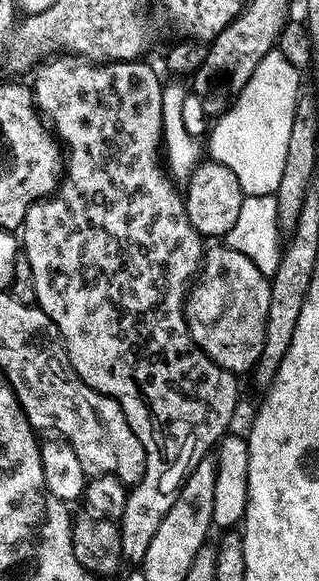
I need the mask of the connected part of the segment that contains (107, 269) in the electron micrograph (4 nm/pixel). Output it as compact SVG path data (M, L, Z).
M54 55L49 59L41 62L33 70L32 76L34 76L34 85L32 84L32 92L34 95L34 107L38 110L39 114L44 118L45 124L52 130L55 138L64 146L64 172L59 180L57 189L50 194L49 197L43 197L41 201L37 201L32 207L28 207L25 219L22 220L20 226L20 245L28 257L28 263L31 264L32 275L37 279L43 279L43 277L50 277L50 301L54 305L63 305L66 308L66 313L70 317L74 317L74 349L72 345L72 353L76 358L79 366L86 365L84 372L82 373L82 381L88 383L88 387L92 387L96 391L100 391L104 395L108 395L112 399L116 399L120 403L120 407L124 411L124 415L128 419L128 423L132 427L132 431L136 431L136 435L140 439L140 443L144 443L144 455L146 456L146 466L144 467L144 475L135 485L126 493L126 506L124 507L124 515L120 522L120 528L122 533L123 549L122 556L127 562L134 561L134 563L141 563L144 559L144 555L148 551L148 543L152 543L152 535L156 535L156 527L160 527L160 523L164 519L164 515L168 515L168 511L172 507L172 503L176 503L176 495L180 491L182 484L186 482L186 474L194 468L194 462L202 460L204 454L207 452L206 445L213 446L215 443L222 440L223 437L227 436L228 430L226 429L230 425L230 420L234 417L234 408L238 405L238 381L239 378L235 374L225 370L224 367L217 366L200 349L189 336L189 329L186 326L185 319L185 303L186 294L192 284L192 279L197 278L200 272L200 266L202 264L202 258L204 256L204 239L195 231L192 227L192 223L188 219L186 214L186 203L183 196L178 192L174 191L176 188L175 182L168 176L163 162L160 160L160 150L162 148L162 86L164 84L163 78L158 78L158 73L150 65L145 65L145 60L139 59L136 61L107 61L105 63L95 63L93 61L87 61L85 59L79 59L73 55Z

